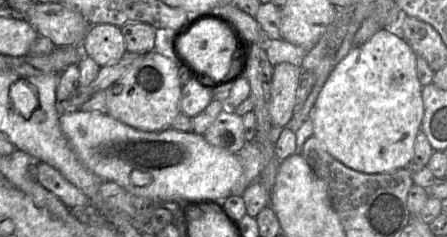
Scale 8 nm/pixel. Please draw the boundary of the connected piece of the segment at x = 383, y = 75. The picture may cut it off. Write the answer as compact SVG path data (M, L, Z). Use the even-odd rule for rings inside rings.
M380 29L336 64L311 114L313 135L335 159L367 174L409 167L424 116L423 86L417 78L416 58L404 39Z

